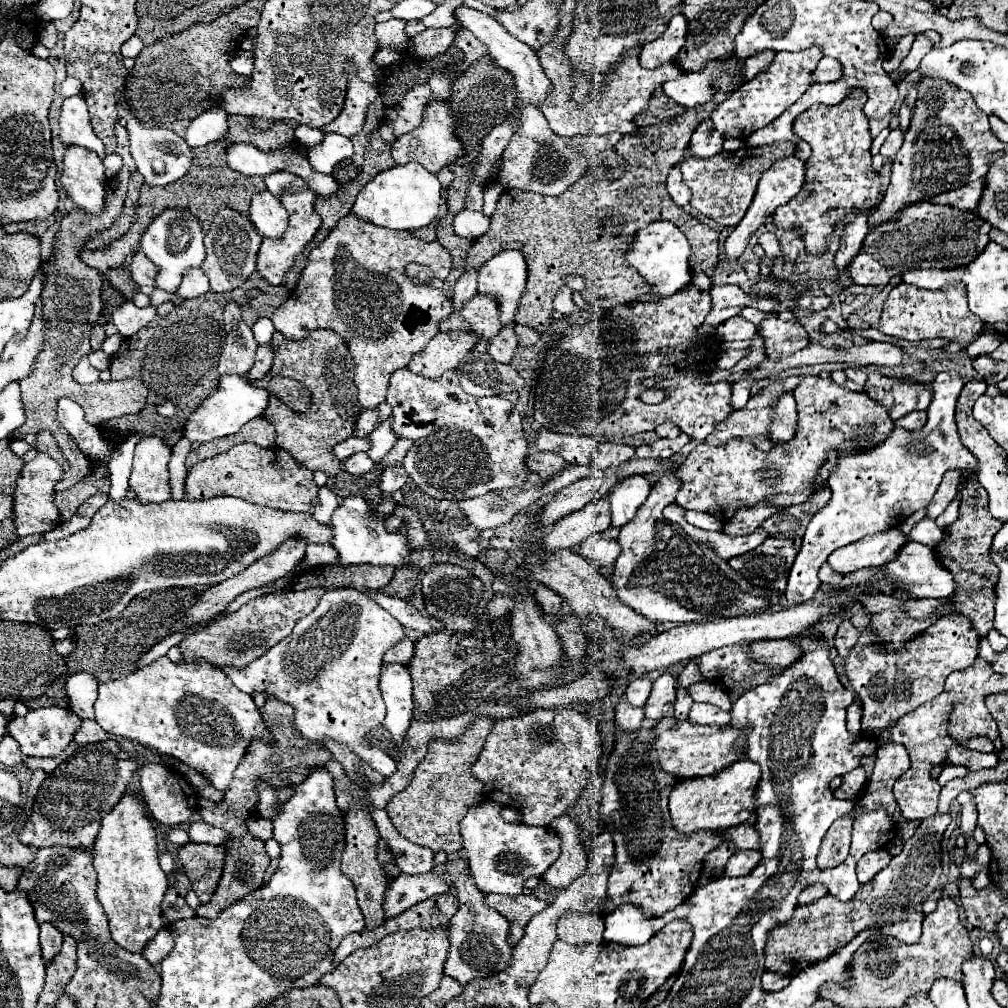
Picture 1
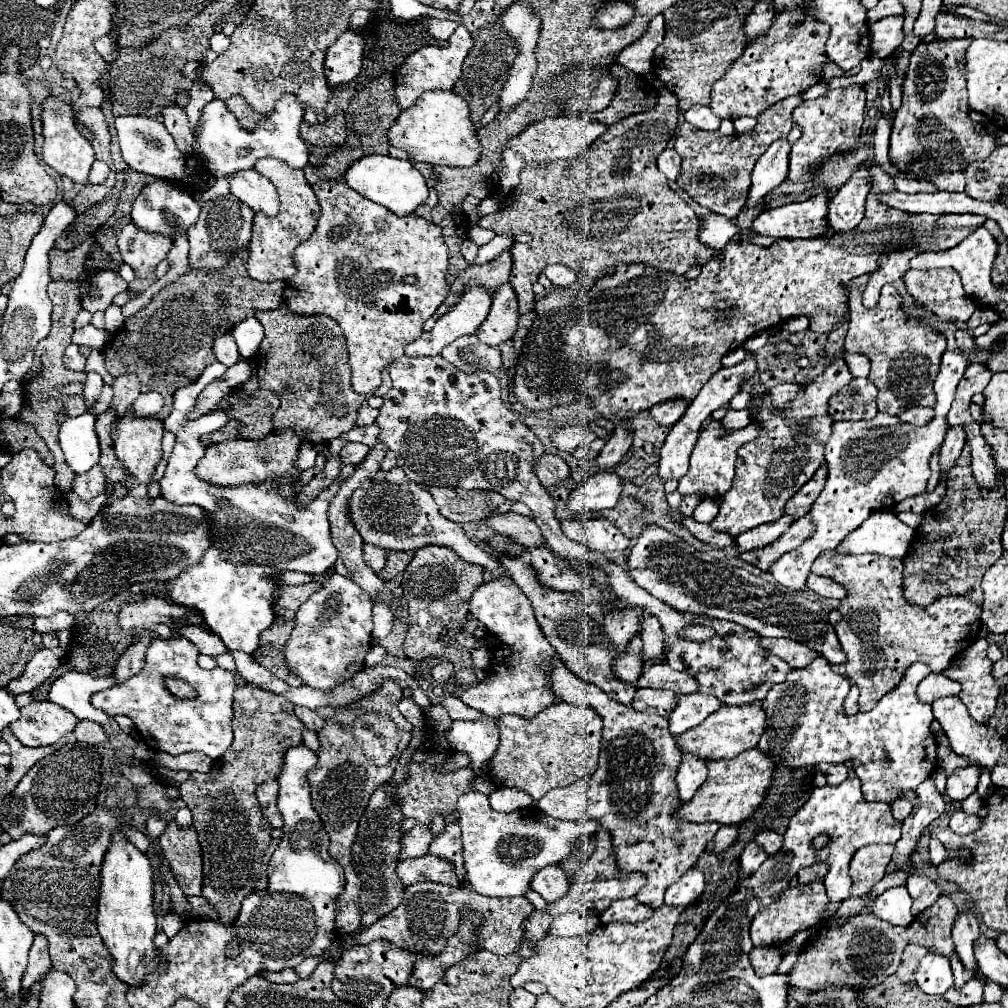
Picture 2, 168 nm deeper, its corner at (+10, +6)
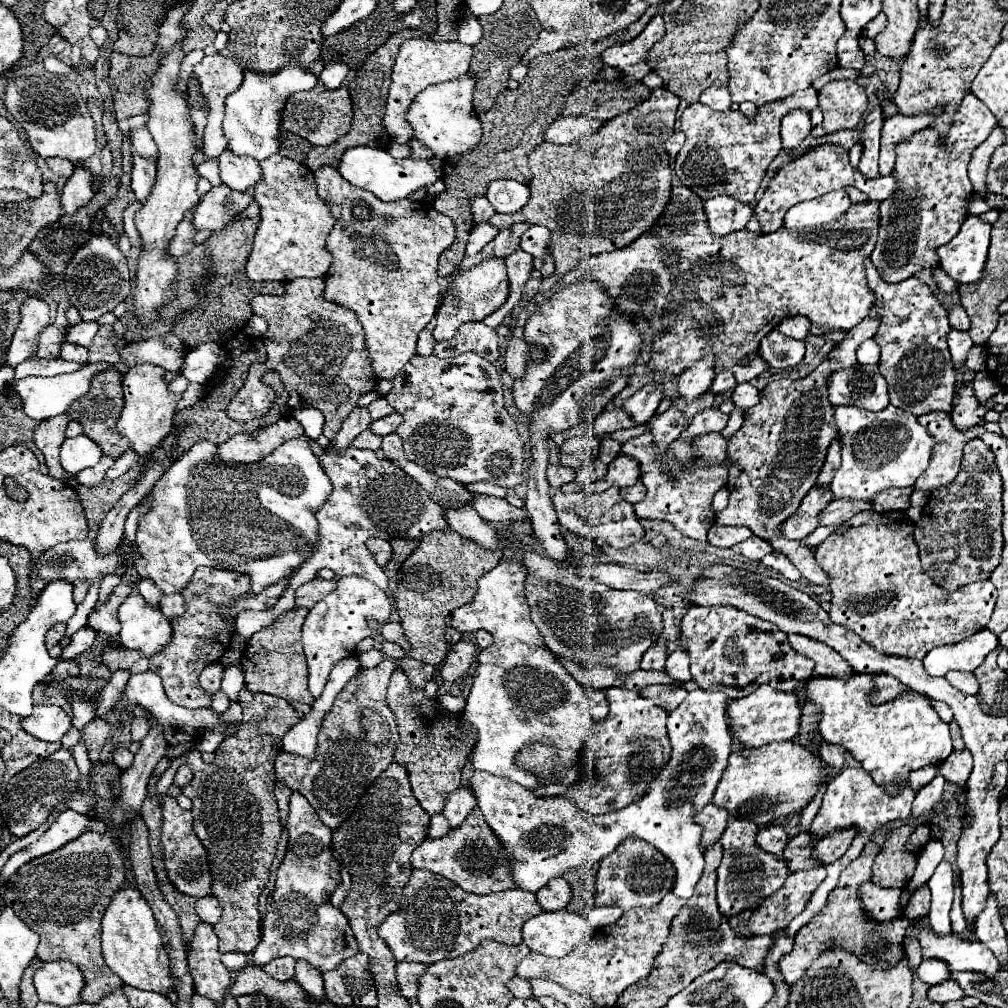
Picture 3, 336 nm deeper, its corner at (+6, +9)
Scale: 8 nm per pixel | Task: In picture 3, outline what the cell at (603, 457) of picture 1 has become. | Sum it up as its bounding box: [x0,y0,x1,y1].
[560,437,600,469]

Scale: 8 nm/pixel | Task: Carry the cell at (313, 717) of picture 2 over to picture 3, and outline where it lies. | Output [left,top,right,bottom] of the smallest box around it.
[240,607,314,703]

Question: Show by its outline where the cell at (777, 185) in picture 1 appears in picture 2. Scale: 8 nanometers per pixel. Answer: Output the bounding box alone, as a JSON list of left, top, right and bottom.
[746,138,790,210]

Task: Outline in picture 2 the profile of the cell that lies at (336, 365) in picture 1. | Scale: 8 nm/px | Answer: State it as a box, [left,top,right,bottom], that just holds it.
[254,308,366,446]

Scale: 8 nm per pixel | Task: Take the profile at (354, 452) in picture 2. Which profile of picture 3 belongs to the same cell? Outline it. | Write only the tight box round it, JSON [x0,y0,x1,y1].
[352,429,382,451]

